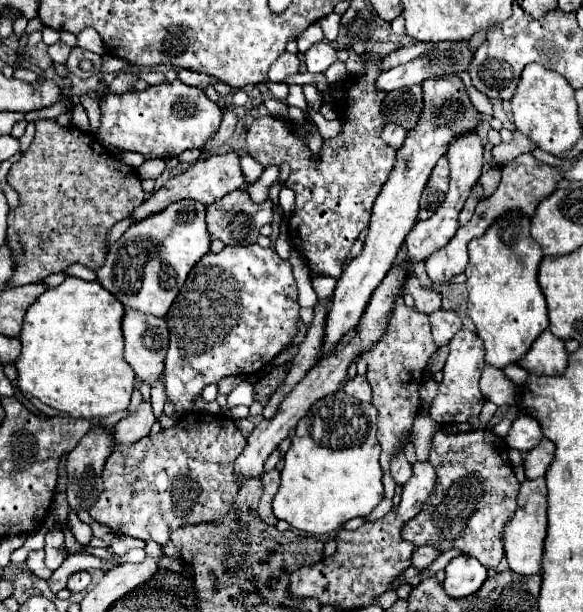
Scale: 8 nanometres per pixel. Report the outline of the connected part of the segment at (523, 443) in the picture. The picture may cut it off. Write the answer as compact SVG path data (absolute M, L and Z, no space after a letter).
M528 415L516 419L512 423L512 427L510 427L508 437L506 437L508 447L518 449L522 453L534 449L540 441L542 441L542 429L540 429L538 421L532 419L532 417L528 417Z

